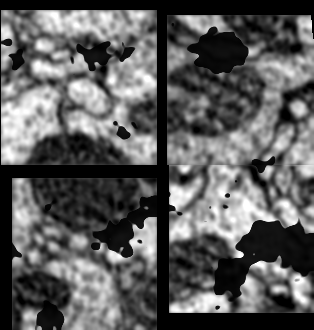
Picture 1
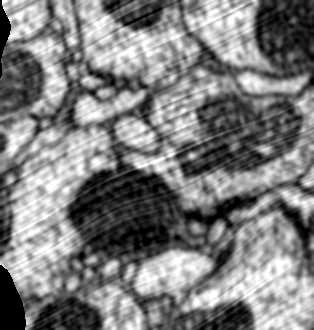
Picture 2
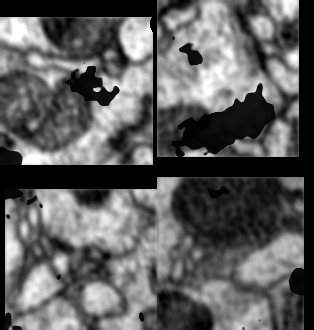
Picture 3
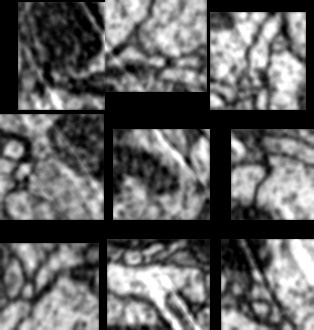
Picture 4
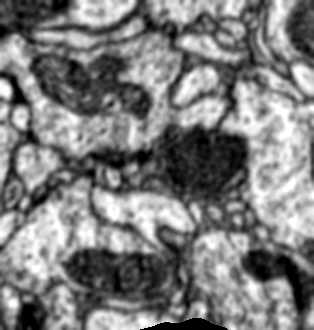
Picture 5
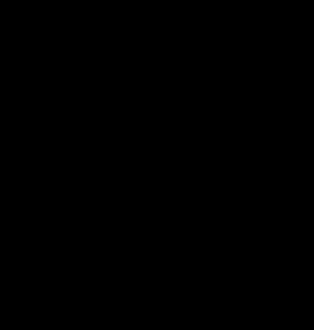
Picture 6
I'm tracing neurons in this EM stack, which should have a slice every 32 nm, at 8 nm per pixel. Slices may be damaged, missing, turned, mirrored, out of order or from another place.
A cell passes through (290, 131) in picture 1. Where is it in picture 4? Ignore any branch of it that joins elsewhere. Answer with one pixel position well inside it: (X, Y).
(25, 168)

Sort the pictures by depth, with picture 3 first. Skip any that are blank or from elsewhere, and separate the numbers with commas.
3, 2, 1, 5, 4

